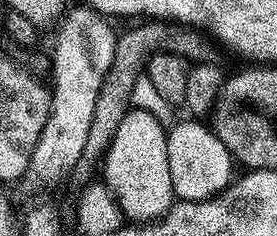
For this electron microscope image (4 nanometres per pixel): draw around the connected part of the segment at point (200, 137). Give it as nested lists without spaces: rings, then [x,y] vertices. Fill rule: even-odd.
[[[181,123],[167,132],[167,156],[170,165],[170,180],[173,181],[173,193],[177,200],[185,199],[198,203],[203,199],[213,199],[220,194],[229,183],[233,182],[232,154],[218,141],[211,126],[200,123]]]

